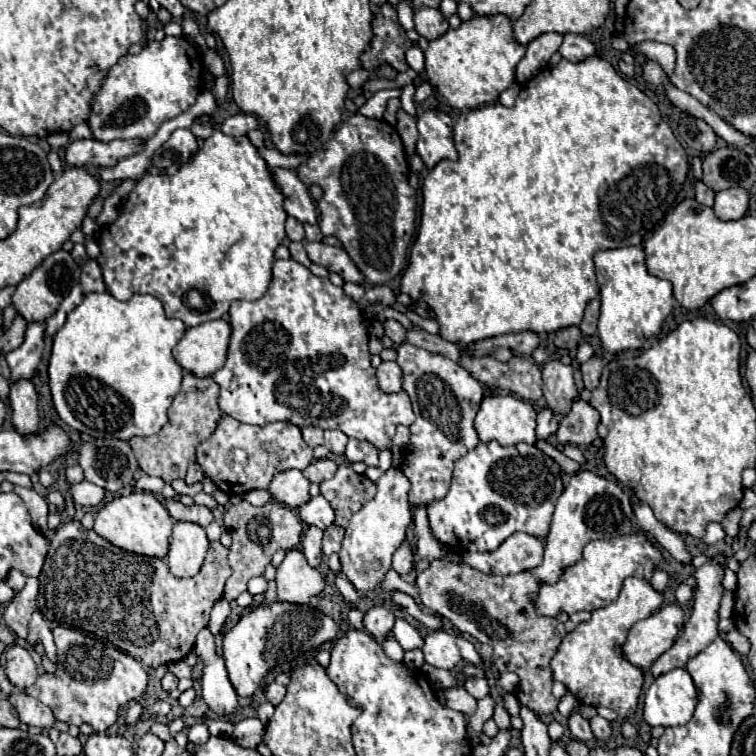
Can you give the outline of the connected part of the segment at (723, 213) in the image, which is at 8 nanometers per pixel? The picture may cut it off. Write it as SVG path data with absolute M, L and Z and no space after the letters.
M733 187L719 191L715 195L713 211L721 221L733 221L733 219L741 219L747 213L747 207L749 207L747 191L743 187Z

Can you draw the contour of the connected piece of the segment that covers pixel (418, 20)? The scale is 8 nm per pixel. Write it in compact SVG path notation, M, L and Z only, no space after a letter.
M419 9L415 11L413 21L415 21L415 31L427 41L441 37L449 29L449 23L439 9Z

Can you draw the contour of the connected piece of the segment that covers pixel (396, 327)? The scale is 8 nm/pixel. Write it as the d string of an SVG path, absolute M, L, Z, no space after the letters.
M387 319L385 323L383 323L383 327L385 327L385 335L393 341L393 343L405 343L405 335L407 335L407 329L399 323L399 321L395 321L395 319Z

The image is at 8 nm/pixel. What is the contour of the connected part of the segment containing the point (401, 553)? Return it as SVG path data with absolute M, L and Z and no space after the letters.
M403 541L403 545L393 555L393 569L399 575L407 575L411 571L411 567L413 567L413 553L409 549L409 543Z

